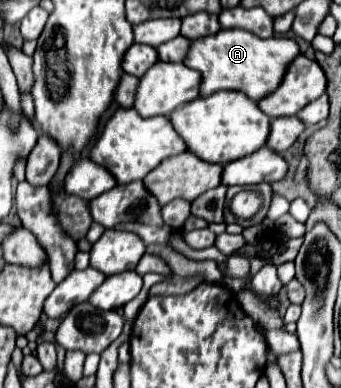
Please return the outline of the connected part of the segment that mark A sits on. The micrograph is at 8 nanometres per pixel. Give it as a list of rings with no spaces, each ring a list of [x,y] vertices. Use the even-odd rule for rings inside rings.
[[[218,30],[214,36],[198,38],[190,42],[190,54],[186,54],[186,66],[198,70],[202,76],[200,96],[210,96],[218,90],[244,92],[252,100],[260,100],[278,88],[288,64],[300,54],[298,44],[288,38],[258,38],[246,30]]]

